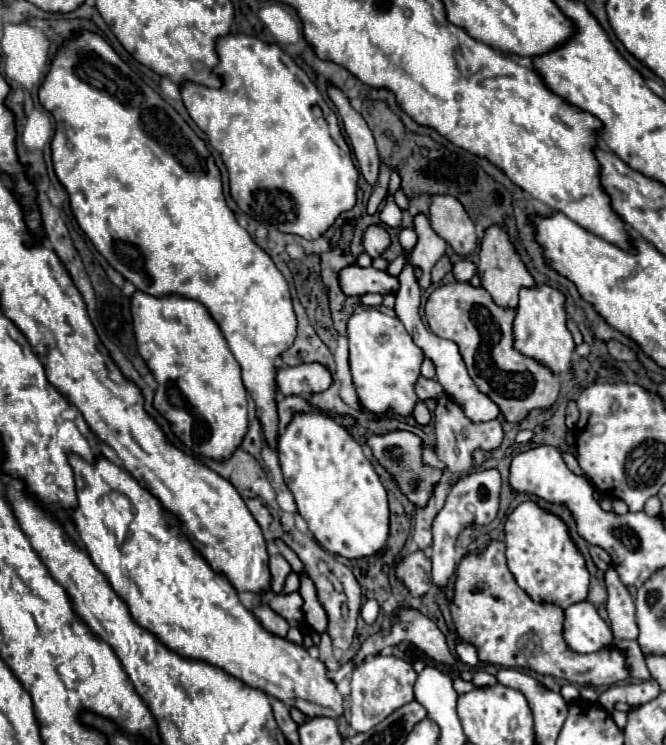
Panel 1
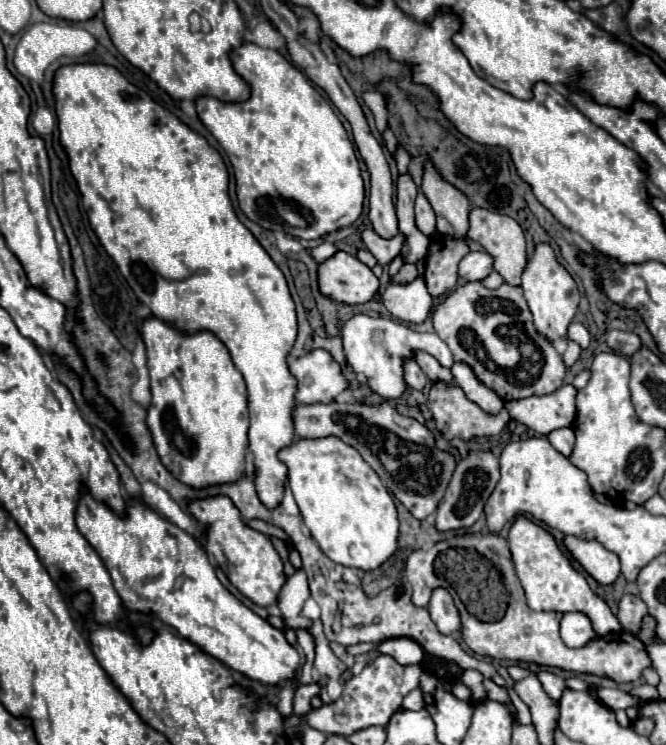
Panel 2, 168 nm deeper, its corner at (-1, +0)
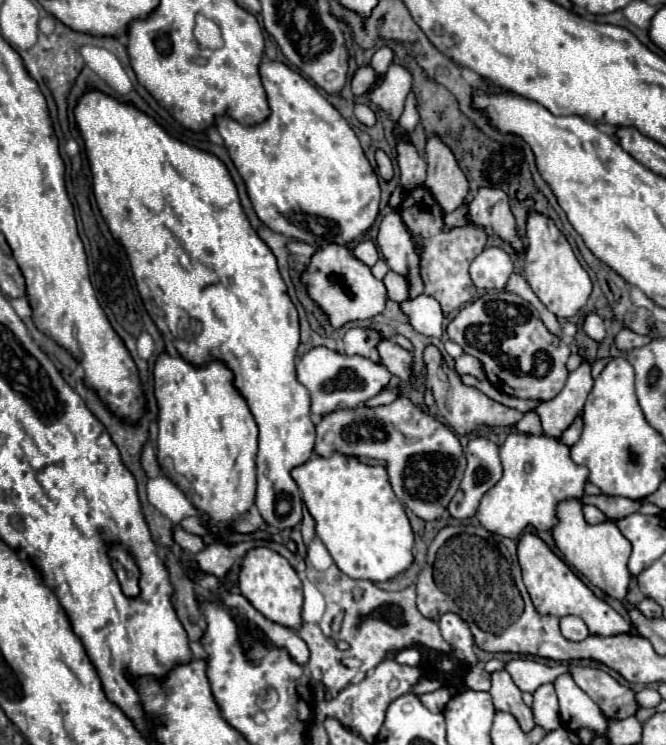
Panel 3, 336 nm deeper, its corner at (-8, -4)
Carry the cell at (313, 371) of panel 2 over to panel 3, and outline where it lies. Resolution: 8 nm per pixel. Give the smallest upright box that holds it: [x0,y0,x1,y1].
[297,346,391,418]

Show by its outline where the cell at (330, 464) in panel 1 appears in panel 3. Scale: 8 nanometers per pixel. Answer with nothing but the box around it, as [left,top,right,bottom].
[291,454,415,582]

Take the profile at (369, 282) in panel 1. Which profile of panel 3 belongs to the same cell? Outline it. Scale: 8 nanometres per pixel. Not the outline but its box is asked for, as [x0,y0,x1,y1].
[301,244,387,328]

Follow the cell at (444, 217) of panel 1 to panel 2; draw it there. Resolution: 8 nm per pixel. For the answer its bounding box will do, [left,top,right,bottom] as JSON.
[422,162,470,238]

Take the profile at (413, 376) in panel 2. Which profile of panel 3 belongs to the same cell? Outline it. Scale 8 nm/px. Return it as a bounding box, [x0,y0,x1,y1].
[377,338,413,382]

